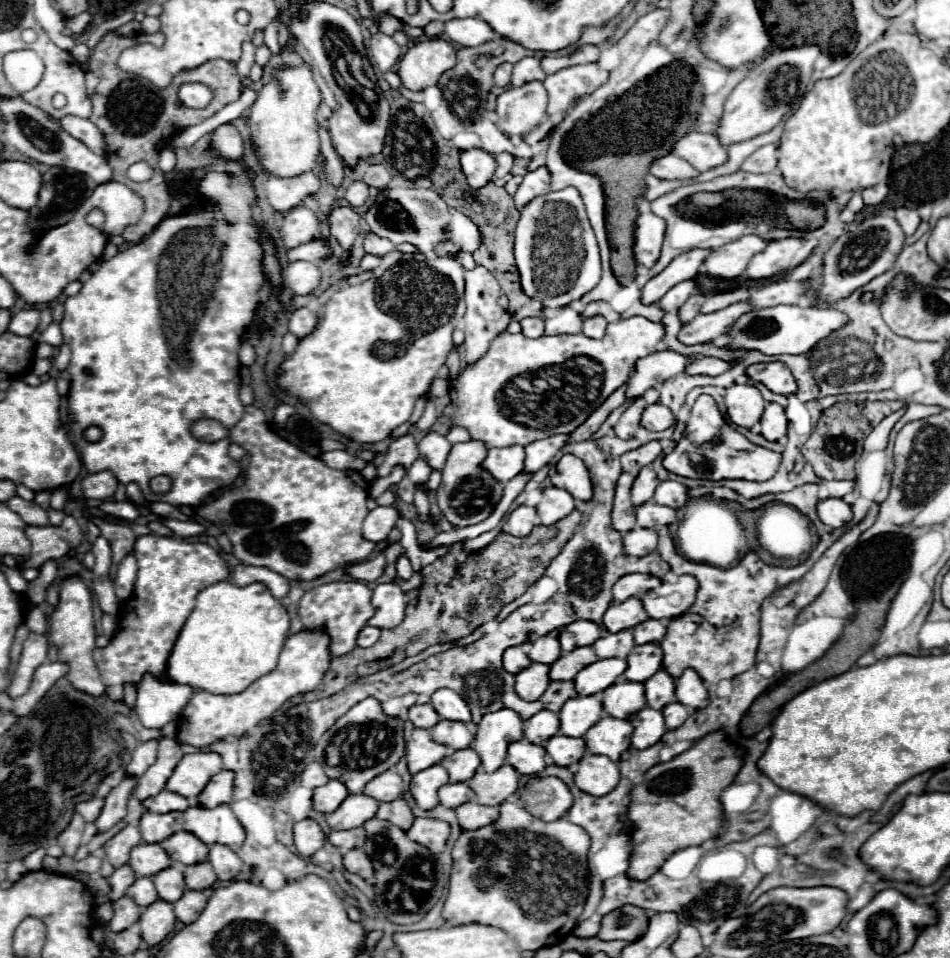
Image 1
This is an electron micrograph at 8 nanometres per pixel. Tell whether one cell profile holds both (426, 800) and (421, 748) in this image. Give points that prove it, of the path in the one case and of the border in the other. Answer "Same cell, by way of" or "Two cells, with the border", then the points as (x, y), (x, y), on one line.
Two cells, with the border (413, 775), (416, 774), (416, 772), (421, 772), (422, 770), (426, 770), (426, 768), (430, 768), (430, 766), (434, 766), (434, 764), (441, 763)

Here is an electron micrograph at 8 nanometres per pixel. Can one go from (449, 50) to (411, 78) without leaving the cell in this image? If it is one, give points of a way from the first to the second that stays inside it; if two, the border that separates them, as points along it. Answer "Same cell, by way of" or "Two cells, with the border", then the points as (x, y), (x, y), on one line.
Same cell, by way of (432, 66)

